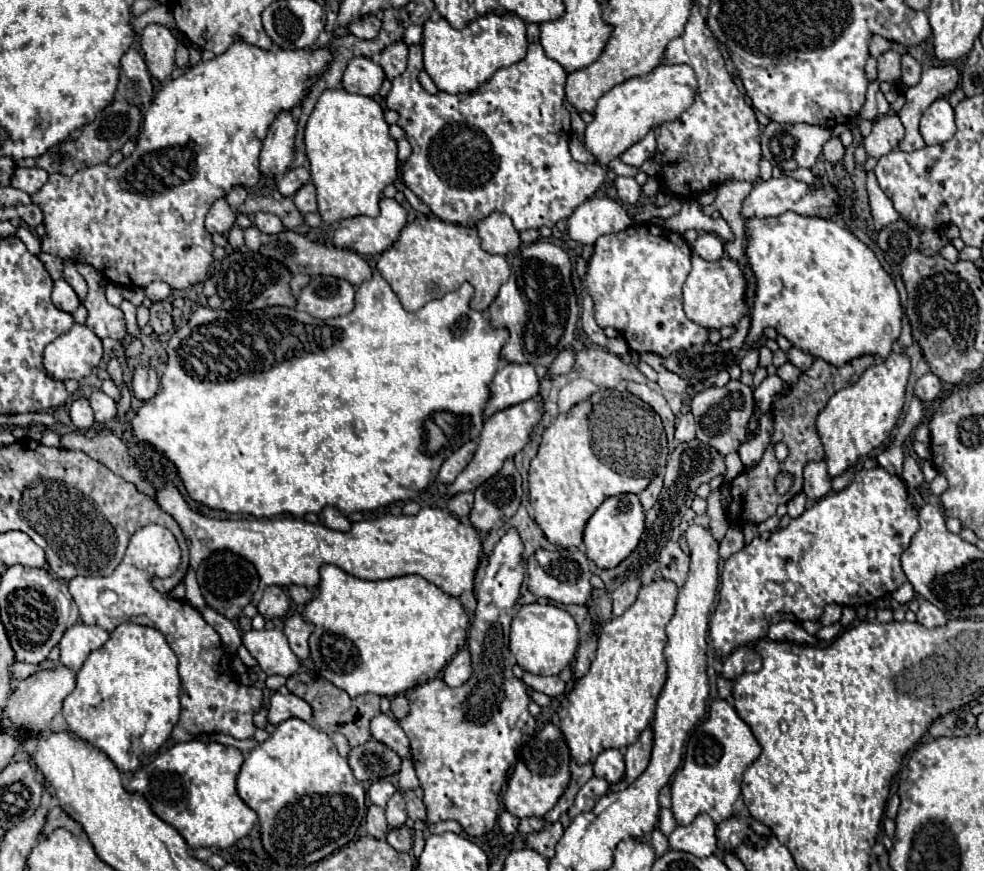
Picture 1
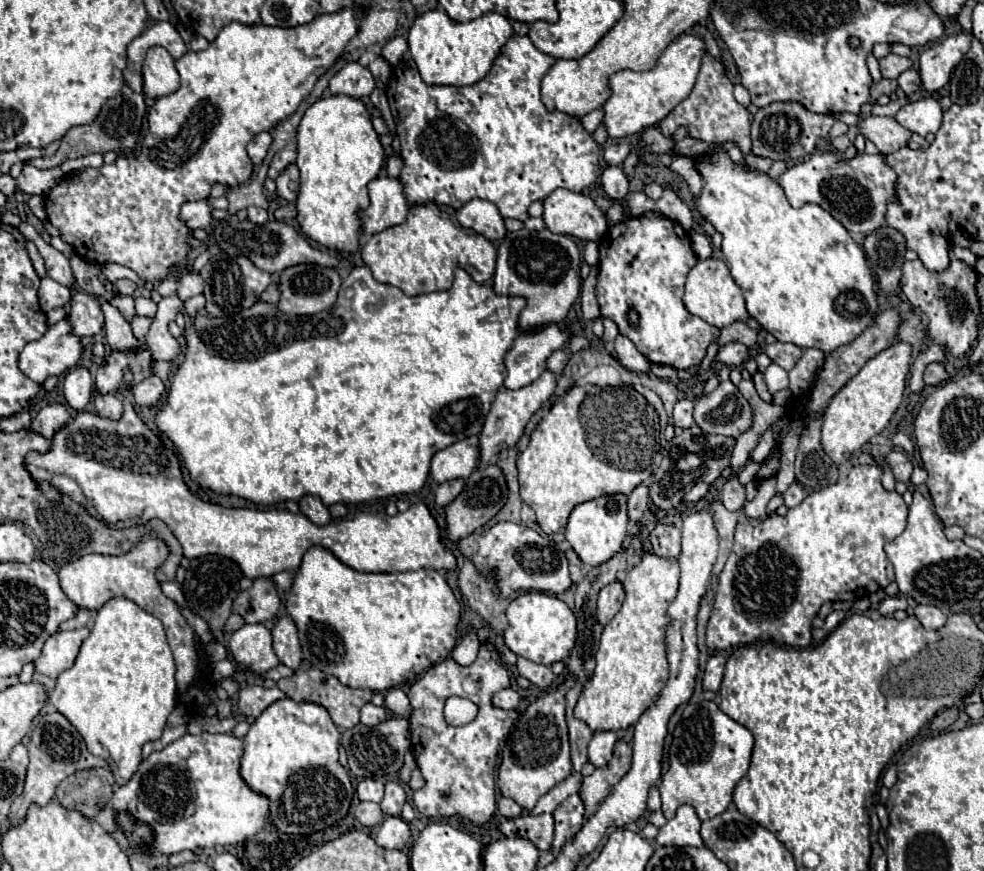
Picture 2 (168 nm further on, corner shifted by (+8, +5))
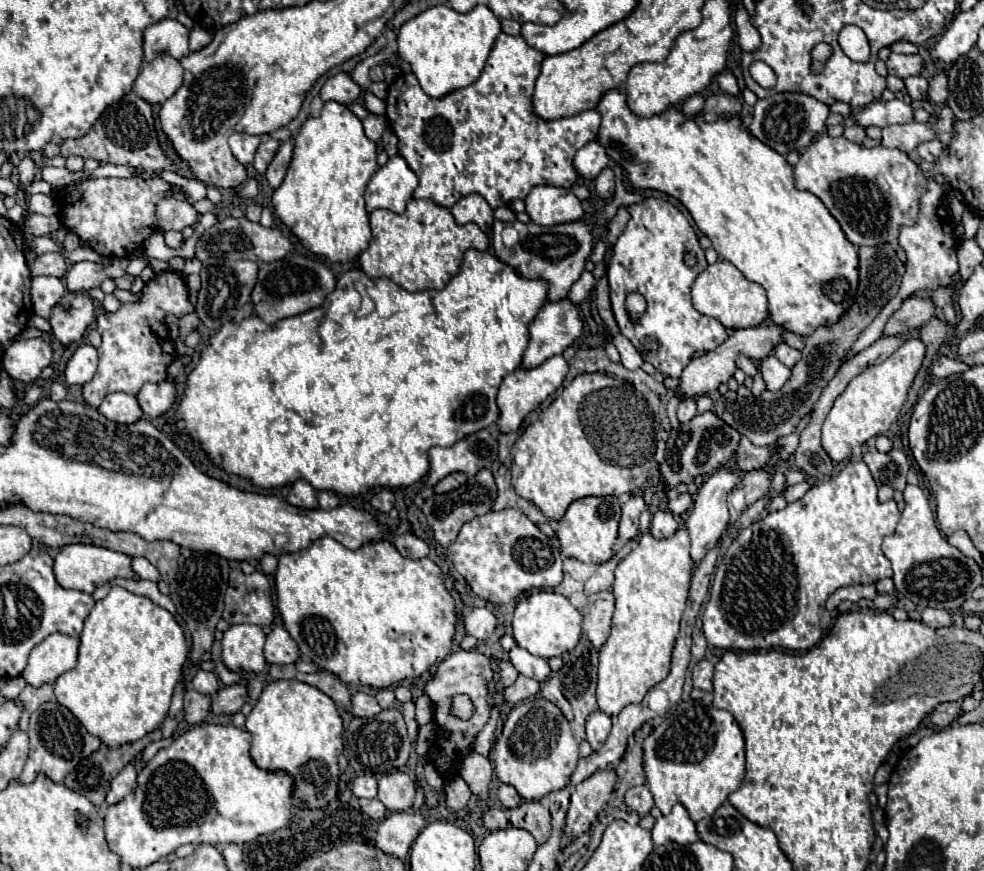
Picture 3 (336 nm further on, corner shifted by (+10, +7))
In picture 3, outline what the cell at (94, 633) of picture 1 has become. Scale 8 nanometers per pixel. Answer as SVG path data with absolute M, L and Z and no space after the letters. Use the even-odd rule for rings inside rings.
M54 633L32 649L22 677L32 687L54 683L62 673L76 667L76 655L78 639Z

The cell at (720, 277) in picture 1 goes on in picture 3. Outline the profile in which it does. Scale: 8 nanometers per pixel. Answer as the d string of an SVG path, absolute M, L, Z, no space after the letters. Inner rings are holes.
M716 261L714 265L708 265L698 279L692 285L692 303L694 307L718 319L728 329L740 329L740 327L756 327L760 325L770 313L768 313L768 299L762 285L748 281L730 261Z

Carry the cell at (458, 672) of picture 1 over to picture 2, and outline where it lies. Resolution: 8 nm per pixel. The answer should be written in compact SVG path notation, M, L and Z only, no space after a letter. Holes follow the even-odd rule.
M472 627L472 635L466 635L466 637L462 639L462 643L452 649L452 659L454 659L458 665L468 667L468 665L474 663L474 659L476 659L476 655L478 655L478 647L480 647L480 641L478 641L478 637L476 637L476 629Z

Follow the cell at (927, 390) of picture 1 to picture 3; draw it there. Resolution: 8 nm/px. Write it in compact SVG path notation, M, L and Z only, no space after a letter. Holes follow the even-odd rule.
M942 355L940 359L936 359L934 365L932 365L932 373L936 377L940 377L940 379L942 377L948 377L952 373L966 371L966 369L968 369L968 365L964 361L958 361L958 359L952 359L952 357L946 357L946 355Z

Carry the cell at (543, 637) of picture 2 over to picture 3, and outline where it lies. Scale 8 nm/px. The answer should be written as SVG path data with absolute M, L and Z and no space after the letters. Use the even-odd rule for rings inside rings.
M534 591L516 605L512 629L514 629L514 639L520 647L524 647L532 655L548 659L568 653L576 647L582 635L580 623L582 623L580 611L564 595L552 591Z

